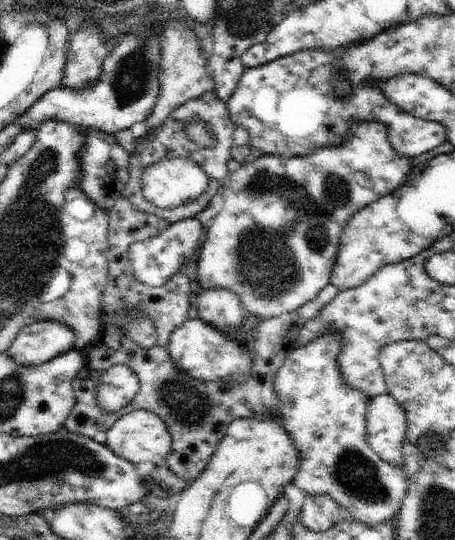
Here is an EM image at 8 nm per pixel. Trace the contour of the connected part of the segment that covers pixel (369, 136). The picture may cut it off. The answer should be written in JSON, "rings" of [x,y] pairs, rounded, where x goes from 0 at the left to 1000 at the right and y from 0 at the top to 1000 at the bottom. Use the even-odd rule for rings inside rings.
{"rings":[[[791,222],[769,235],[763,252],[745,270],[710,270],[670,289],[644,289],[624,293],[609,285],[556,287],[534,304],[501,306],[501,328],[486,354],[492,376],[488,391],[479,394],[457,417],[457,441],[448,444],[448,454],[437,463],[440,474],[433,483],[435,502],[433,517],[446,537],[464,533],[499,533],[516,541],[536,567],[541,580],[554,585],[569,585],[578,594],[615,585],[618,581],[648,576],[690,556],[703,539],[725,524],[725,513],[738,489],[741,470],[749,457],[752,431],[760,417],[787,396],[800,383],[813,381],[840,365],[873,354],[903,320],[908,306],[905,293],[881,291],[855,265],[853,235],[833,222]]]}

